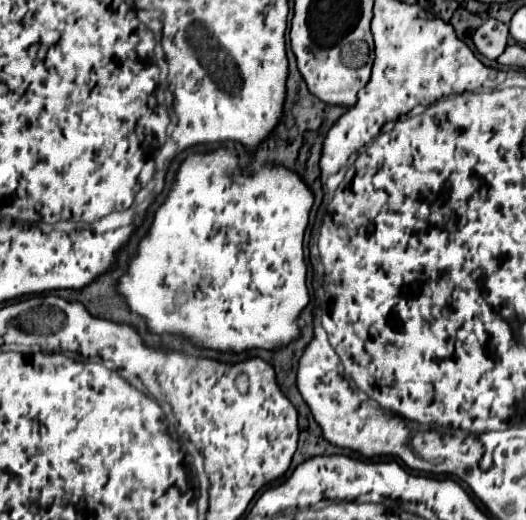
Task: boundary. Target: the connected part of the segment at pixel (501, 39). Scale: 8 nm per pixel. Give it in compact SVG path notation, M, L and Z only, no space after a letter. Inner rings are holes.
M487 20L473 34L477 50L489 60L497 60L503 54L503 50L507 48L507 38L509 38L509 28L499 20Z

